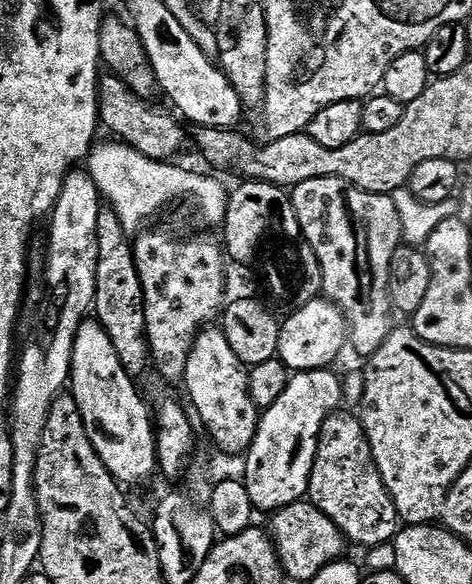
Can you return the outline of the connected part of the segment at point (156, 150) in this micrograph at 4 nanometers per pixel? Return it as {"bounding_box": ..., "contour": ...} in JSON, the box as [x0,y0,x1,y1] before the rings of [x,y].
{"bounding_box":[99,77,184,159],"contour":[[[108,77],[99,79],[99,117],[102,125],[108,126],[120,143],[127,143],[149,158],[174,159],[174,154],[183,146],[184,123],[174,113],[166,114],[165,111],[150,106],[146,102],[148,99],[142,94],[135,94],[121,77]]]}

